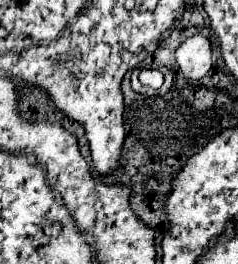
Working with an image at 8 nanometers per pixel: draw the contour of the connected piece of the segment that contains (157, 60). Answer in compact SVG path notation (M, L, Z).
M159 47L153 54L153 62L157 66L166 66L167 68L174 70L176 68L176 60L174 53L169 48Z

